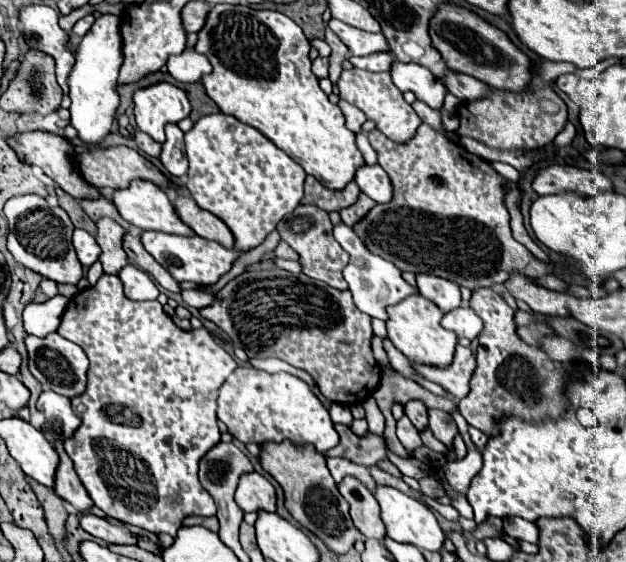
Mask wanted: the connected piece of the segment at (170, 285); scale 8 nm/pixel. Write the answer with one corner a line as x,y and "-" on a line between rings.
126,234
126,236
124,236
124,250
126,250
126,254
128,254
128,260
130,260
134,266
138,266
138,268
142,268
144,272
148,272
164,290
174,292
174,294
180,294
180,284
168,274
168,270
164,270
164,268
142,248
142,244
140,244
138,238
134,238
132,234

